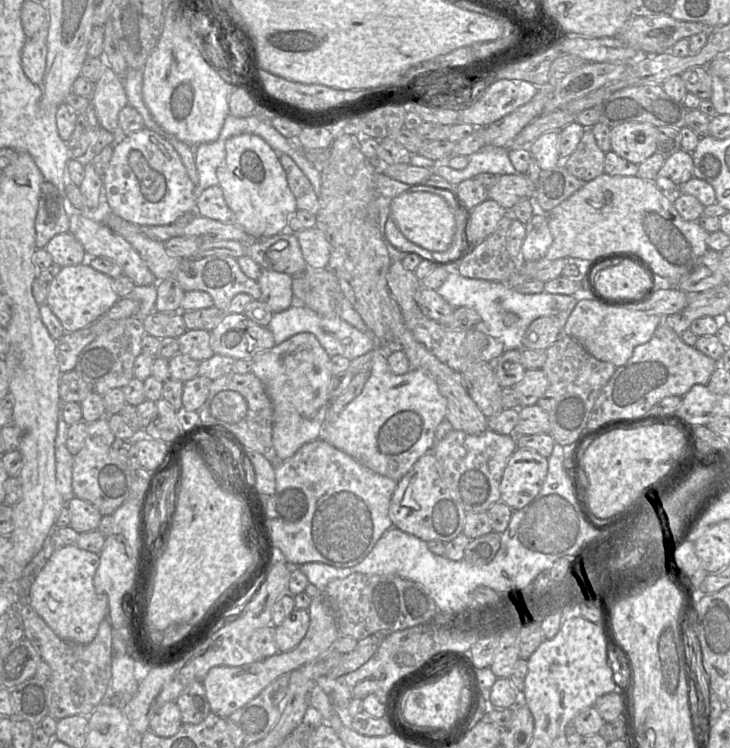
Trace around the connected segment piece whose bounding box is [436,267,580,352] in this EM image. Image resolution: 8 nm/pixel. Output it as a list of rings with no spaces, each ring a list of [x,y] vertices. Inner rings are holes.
[[[455,267],[450,268],[447,279],[436,289],[436,292],[453,308],[469,307],[477,311],[482,319],[483,330],[504,345],[504,352],[523,349],[524,334],[537,318],[549,317],[560,329],[563,329],[580,300],[579,295],[550,294],[544,291],[539,294],[522,294],[508,283],[463,277],[457,273]],[[508,312],[518,317],[518,320],[510,326],[504,323],[504,316]]]

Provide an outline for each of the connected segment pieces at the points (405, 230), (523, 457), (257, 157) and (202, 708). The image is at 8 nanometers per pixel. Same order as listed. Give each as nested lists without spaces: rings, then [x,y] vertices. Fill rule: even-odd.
[[[405,191],[390,203],[392,216],[401,233],[412,243],[430,251],[446,251],[456,233],[456,220],[453,209],[440,195],[424,191]]]
[[[517,448],[502,475],[501,501],[513,510],[524,508],[540,492],[547,472],[547,458],[533,449]]]
[[[255,134],[227,139],[225,149],[226,157],[216,175],[225,201],[234,214],[234,223],[253,239],[265,239],[285,231],[297,208],[278,152]]]
[[[193,682],[186,686],[175,702],[181,712],[183,724],[199,724],[211,712],[201,682]]]

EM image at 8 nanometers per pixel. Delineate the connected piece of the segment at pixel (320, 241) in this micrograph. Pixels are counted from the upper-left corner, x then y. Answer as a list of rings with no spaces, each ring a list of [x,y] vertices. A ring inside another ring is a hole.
[[[317,227],[303,229],[296,234],[308,269],[325,269],[330,251],[325,234]]]

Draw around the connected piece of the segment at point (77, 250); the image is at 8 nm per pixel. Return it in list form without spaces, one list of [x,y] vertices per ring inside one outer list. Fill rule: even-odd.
[[[69,231],[53,236],[44,248],[51,255],[53,263],[61,267],[78,265],[88,259],[82,244]]]

